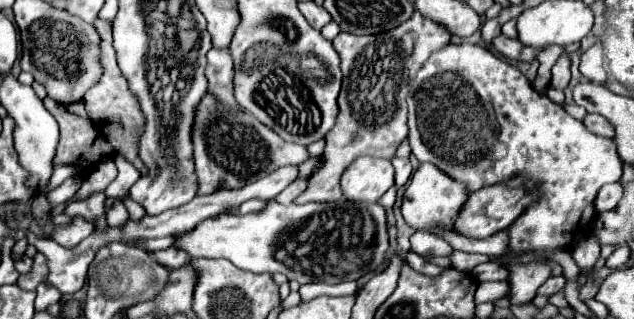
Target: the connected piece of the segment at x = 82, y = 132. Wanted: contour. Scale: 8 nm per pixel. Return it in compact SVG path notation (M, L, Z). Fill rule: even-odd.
M97 18L95 28L101 34L101 64L105 66L105 74L101 82L93 86L83 100L73 104L61 104L51 98L45 98L43 104L51 112L51 116L59 122L59 144L53 156L53 166L57 164L71 164L81 166L85 172L91 172L101 160L115 158L121 154L129 160L141 174L147 174L147 166L139 158L139 138L145 130L145 116L139 108L135 94L129 90L129 84L123 72L117 66L113 36L111 36L111 22Z

